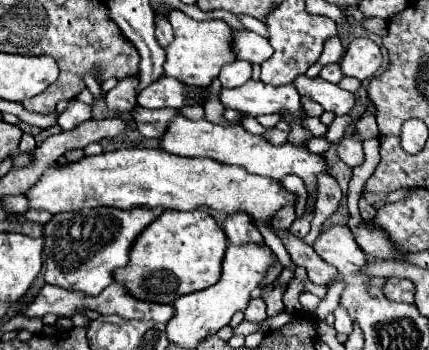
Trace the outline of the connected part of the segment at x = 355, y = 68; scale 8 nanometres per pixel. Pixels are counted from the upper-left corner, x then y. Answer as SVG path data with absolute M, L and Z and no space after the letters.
M356 38L348 50L346 56L340 62L342 74L350 78L358 78L360 82L370 80L376 70L382 64L382 52L370 38Z

